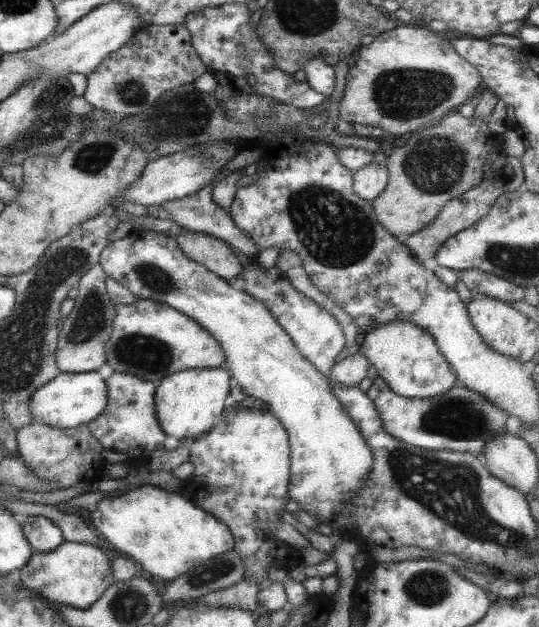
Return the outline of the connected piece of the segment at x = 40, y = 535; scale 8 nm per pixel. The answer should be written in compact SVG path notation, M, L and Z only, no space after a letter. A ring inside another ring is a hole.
M44 516L21 518L22 530L34 551L47 552L64 543L61 529Z

